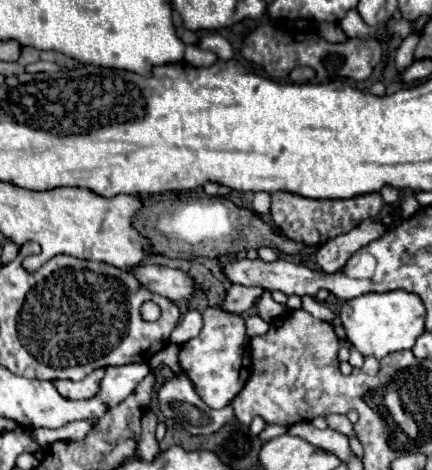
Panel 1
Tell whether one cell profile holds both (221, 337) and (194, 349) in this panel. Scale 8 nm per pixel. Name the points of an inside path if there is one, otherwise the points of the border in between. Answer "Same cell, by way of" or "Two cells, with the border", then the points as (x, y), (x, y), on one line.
Same cell, by way of (208, 346)

